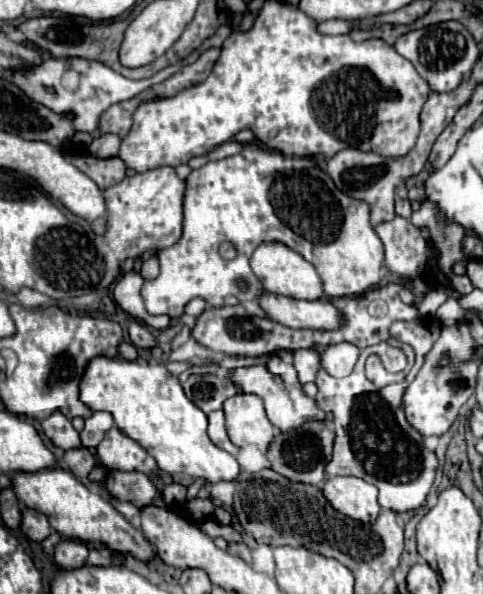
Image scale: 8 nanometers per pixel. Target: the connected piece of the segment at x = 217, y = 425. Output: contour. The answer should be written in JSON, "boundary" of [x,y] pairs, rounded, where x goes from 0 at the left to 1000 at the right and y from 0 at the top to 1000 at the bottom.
{"boundary":[[[449,690],[449,694],[437,694],[433,700],[433,721],[429,721],[429,731],[437,737],[437,744],[445,744],[445,751],[470,758],[474,764],[491,768],[495,754],[478,747],[470,727],[466,727],[466,704],[462,704],[462,690]]]}

